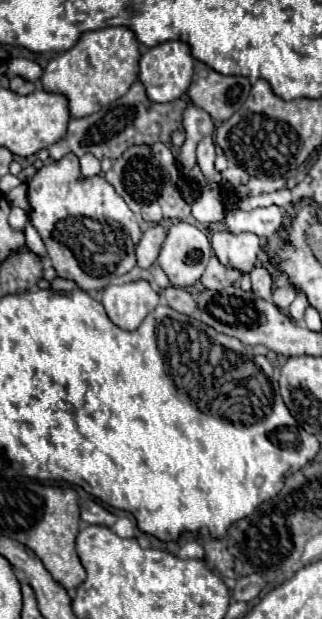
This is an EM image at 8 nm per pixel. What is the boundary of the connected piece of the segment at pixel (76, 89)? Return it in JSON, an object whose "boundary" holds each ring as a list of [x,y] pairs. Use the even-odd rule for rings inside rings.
{"boundary":[[[104,27],[98,31],[82,33],[78,43],[54,57],[42,75],[42,87],[52,93],[64,93],[70,101],[72,117],[86,117],[114,99],[122,97],[134,81],[138,81],[140,41],[128,27]]]}

